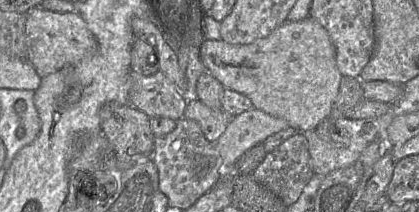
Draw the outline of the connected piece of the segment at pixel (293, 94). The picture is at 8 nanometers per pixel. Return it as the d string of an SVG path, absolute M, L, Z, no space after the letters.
M315 19L286 21L268 36L250 44L230 44L222 40L199 38L199 57L205 70L217 78L224 88L247 96L257 108L269 115L285 120L298 132L314 129L332 111L338 96L342 74L336 64L335 47L326 29Z

